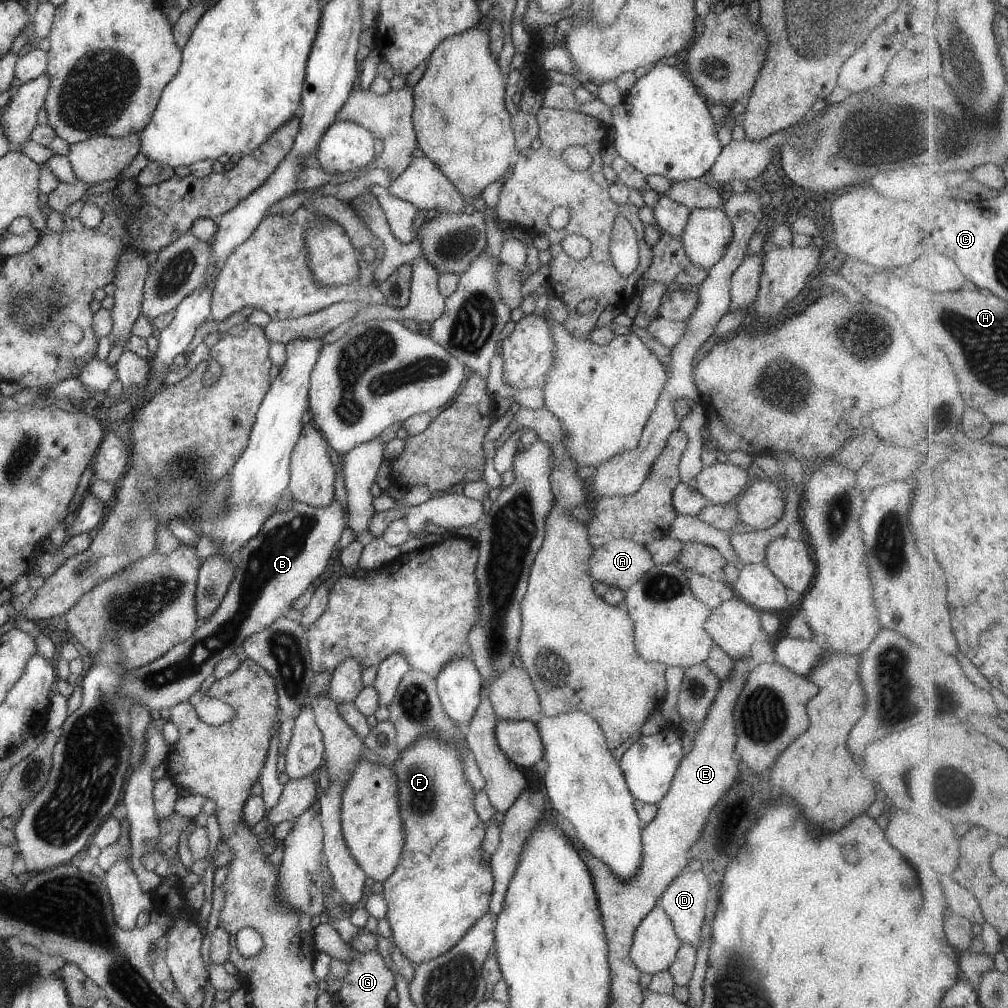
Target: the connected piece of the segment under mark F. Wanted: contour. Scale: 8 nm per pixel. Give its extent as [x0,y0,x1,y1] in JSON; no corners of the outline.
[380,733,492,966]

